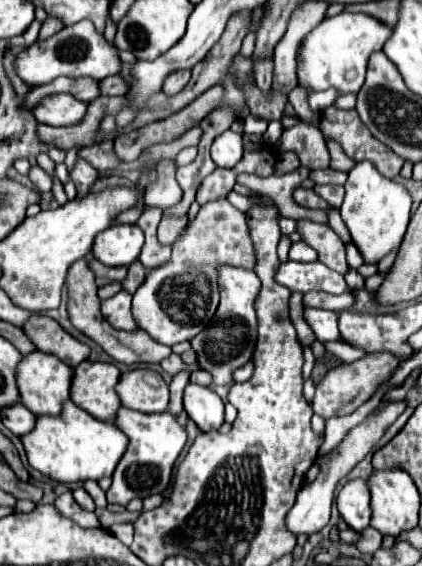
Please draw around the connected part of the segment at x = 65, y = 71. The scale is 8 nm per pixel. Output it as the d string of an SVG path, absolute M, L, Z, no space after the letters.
M82 20L74 26L66 26L44 42L34 42L16 60L20 78L24 82L28 82L30 86L46 84L48 80L54 80L58 76L70 76L70 78L92 76L92 78L102 80L106 76L118 74L120 64L122 62L118 56L118 48L112 42L108 42L100 32L96 32L96 28L90 20Z

